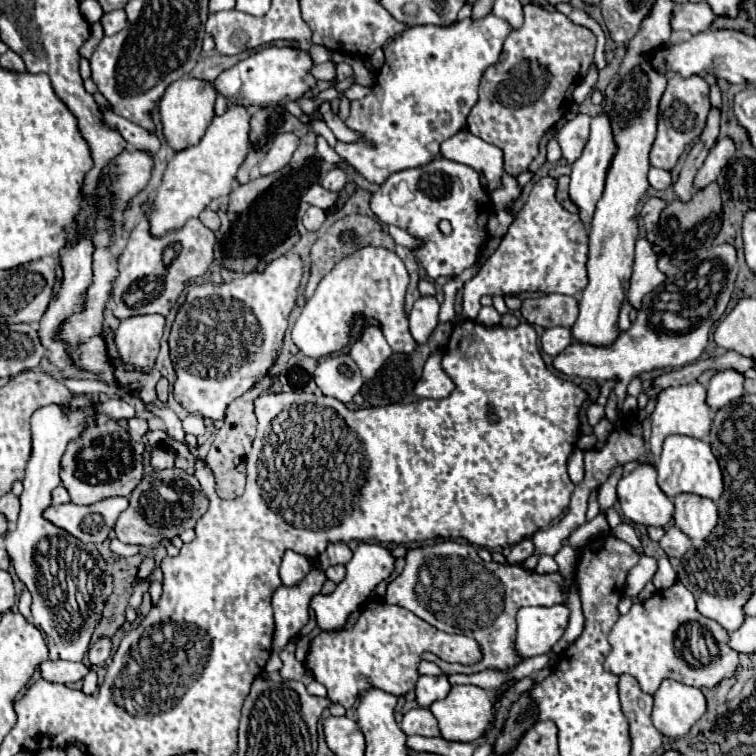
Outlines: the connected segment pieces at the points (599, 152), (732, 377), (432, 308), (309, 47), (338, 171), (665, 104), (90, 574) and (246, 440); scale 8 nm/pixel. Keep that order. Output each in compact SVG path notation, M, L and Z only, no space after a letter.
M601 112L591 122L591 138L589 138L589 142L587 142L581 158L571 166L573 172L571 172L569 196L579 206L579 216L581 216L583 222L589 222L591 216L593 216L595 204L601 198L601 192L603 192L603 186L605 186L605 178L607 178L609 168L611 168L611 162L613 162L615 152L617 152L617 142L615 142L615 136L613 136L611 118L609 118L609 114Z
M721 370L715 372L715 376L709 380L707 386L707 404L717 410L729 404L731 400L737 400L743 396L743 382L745 376L737 370Z
M419 298L409 312L409 332L417 344L425 344L437 326L439 302L435 298Z
M303 41L299 43L299 47L302 50L307 50L307 52L311 54L311 58L313 58L314 64L326 62L332 57L332 52L327 50L327 48L324 46L317 46L311 44L310 42Z
M335 166L333 170L327 172L327 176L323 178L321 184L323 184L325 188L333 190L333 192L339 192L339 190L345 186L345 182L347 182L347 174L345 174L345 170L343 170L341 166Z
M669 74L669 84L659 104L659 132L649 154L651 166L671 172L685 152L685 146L697 142L701 136L709 108L709 84L701 76L683 78L681 74Z
M45 406L39 408L33 416L31 416L31 432L33 432L33 454L31 460L27 464L27 474L23 480L23 494L21 494L21 512L19 512L19 520L17 520L17 528L13 532L5 534L5 548L7 554L15 566L15 572L19 576L19 580L23 582L23 586L31 592L33 596L33 604L31 604L31 614L33 614L33 624L37 630L43 632L45 644L49 648L49 658L51 660L73 660L73 662L81 662L83 656L87 654L91 636L95 632L95 628L101 624L107 602L113 594L113 574L111 574L111 566L109 562L99 554L99 550L93 544L83 544L81 540L69 536L69 532L49 524L43 518L43 510L47 506L51 506L51 490L55 486L59 486L61 478L59 478L59 462L61 456L69 444L69 440L73 440L75 436L79 436L85 428L89 428L95 420L83 412L75 412L65 416L61 408L57 406Z
M263 378L259 382L259 388L247 390L241 398L237 398L235 402L229 404L223 426L221 426L219 434L215 436L215 440L211 444L211 450L207 454L207 462L213 466L217 492L219 492L221 498L235 498L245 488L245 456L251 448L253 436L255 436L255 424L257 424L257 418L255 418L255 412L253 412L253 400L259 394L267 392L267 386L269 386L269 378Z

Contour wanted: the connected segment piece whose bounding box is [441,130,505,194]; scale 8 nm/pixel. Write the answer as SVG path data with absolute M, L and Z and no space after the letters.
M461 130L455 136L447 138L441 144L441 156L467 166L471 158L471 162L479 166L479 172L485 178L485 184L483 184L485 190L491 194L493 190L501 188L501 176L505 174L503 152L497 146L487 144L481 138L473 136L469 130Z

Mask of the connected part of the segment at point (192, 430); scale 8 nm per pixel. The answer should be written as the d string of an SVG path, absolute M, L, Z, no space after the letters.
M189 414L185 420L183 420L183 430L189 432L189 434L195 434L195 436L201 436L205 432L205 422L199 414Z

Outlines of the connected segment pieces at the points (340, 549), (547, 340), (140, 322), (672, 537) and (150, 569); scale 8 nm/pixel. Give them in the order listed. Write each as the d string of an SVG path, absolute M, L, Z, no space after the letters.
M333 544L329 546L327 550L323 550L313 562L319 570L325 570L329 566L335 566L335 564L347 564L351 560L351 550L347 544Z
M547 328L541 336L541 348L549 354L549 356L557 356L561 354L567 346L571 344L571 332L567 328Z
M161 314L125 318L115 332L115 344L119 348L123 364L131 364L143 370L151 368L159 352L163 328L165 318Z
M671 526L665 530L665 536L661 538L661 548L667 554L667 558L683 558L683 554L691 548L691 538L681 532L677 526Z
M145 556L143 562L141 562L141 566L139 566L139 570L137 570L137 574L135 574L135 578L147 580L153 572L155 572L155 558L153 556Z

